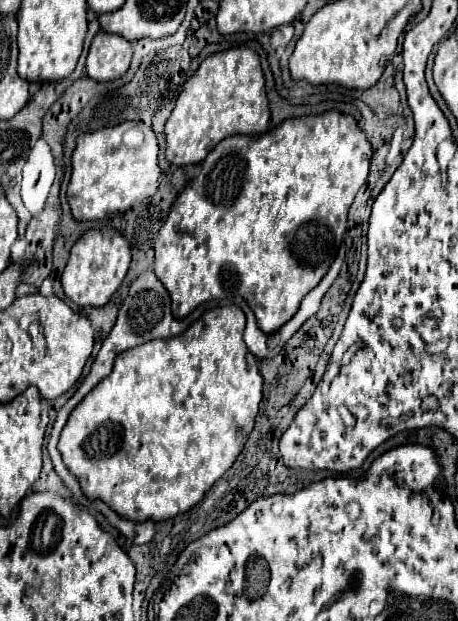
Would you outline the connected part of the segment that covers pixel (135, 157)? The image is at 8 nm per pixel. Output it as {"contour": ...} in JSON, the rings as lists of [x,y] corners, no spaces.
{"contour":[[[122,122],[114,128],[102,128],[92,134],[80,134],[76,150],[72,154],[72,178],[68,184],[68,202],[76,220],[102,220],[114,212],[126,212],[136,202],[142,202],[156,194],[162,180],[162,168],[158,166],[158,138],[152,128],[142,122]]]}

